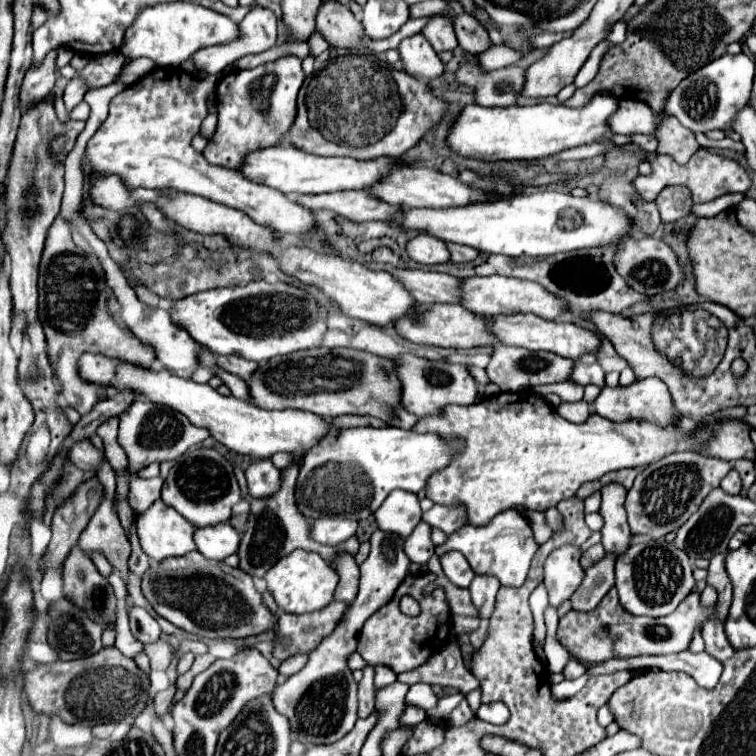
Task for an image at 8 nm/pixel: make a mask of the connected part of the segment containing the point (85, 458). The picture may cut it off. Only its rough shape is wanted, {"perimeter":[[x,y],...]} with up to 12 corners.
{"perimeter":[[89,439],[75,441],[69,461],[85,471],[97,471],[101,453]]}

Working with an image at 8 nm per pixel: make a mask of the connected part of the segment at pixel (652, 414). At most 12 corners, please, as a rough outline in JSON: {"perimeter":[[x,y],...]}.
{"perimeter":[[661,379],[603,387],[595,413],[673,427],[673,409]]}

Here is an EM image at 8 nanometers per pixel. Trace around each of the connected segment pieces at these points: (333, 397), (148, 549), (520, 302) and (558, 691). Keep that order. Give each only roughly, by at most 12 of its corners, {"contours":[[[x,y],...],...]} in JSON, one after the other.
{"contours":[[[313,347],[261,363],[261,409],[411,429],[397,363]],[[161,499],[137,517],[153,561],[195,549],[195,527]],[[465,277],[473,315],[535,313],[557,319],[563,303],[533,281]],[[587,675],[553,685],[555,699],[569,699],[585,687]]]}

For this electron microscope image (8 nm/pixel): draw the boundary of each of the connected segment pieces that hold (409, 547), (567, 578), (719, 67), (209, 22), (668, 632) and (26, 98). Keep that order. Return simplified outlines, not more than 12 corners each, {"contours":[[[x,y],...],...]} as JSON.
{"contours":[[[417,525],[405,539],[403,551],[409,561],[425,565],[435,545],[429,525]],[[579,547],[555,549],[545,561],[549,603],[559,607],[583,581]],[[721,55],[671,91],[665,115],[731,133],[753,87],[753,59]],[[193,1],[143,7],[121,53],[179,67],[237,39],[237,23]],[[613,587],[559,619],[579,663],[685,651],[715,611],[689,593],[665,617],[627,613]],[[57,49],[29,67],[21,87],[21,107],[45,99],[55,85]]]}

